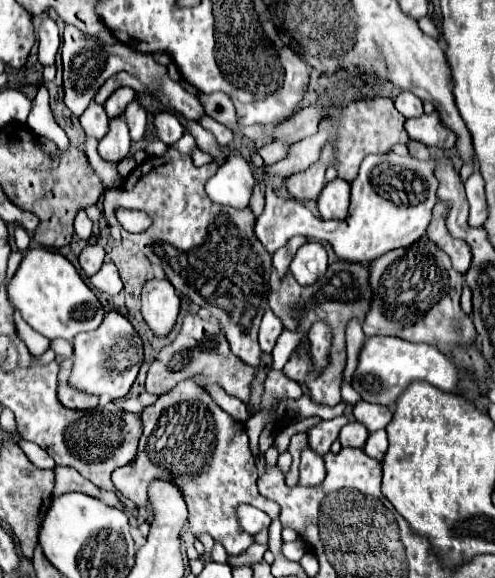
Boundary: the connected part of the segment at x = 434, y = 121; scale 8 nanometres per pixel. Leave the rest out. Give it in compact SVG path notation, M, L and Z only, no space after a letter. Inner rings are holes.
M432 111L430 115L422 115L422 117L416 117L416 119L406 119L406 125L404 129L408 131L410 139L414 141L422 141L424 145L428 147L436 147L436 149L450 149L456 145L456 135L452 129L448 129L438 111Z

